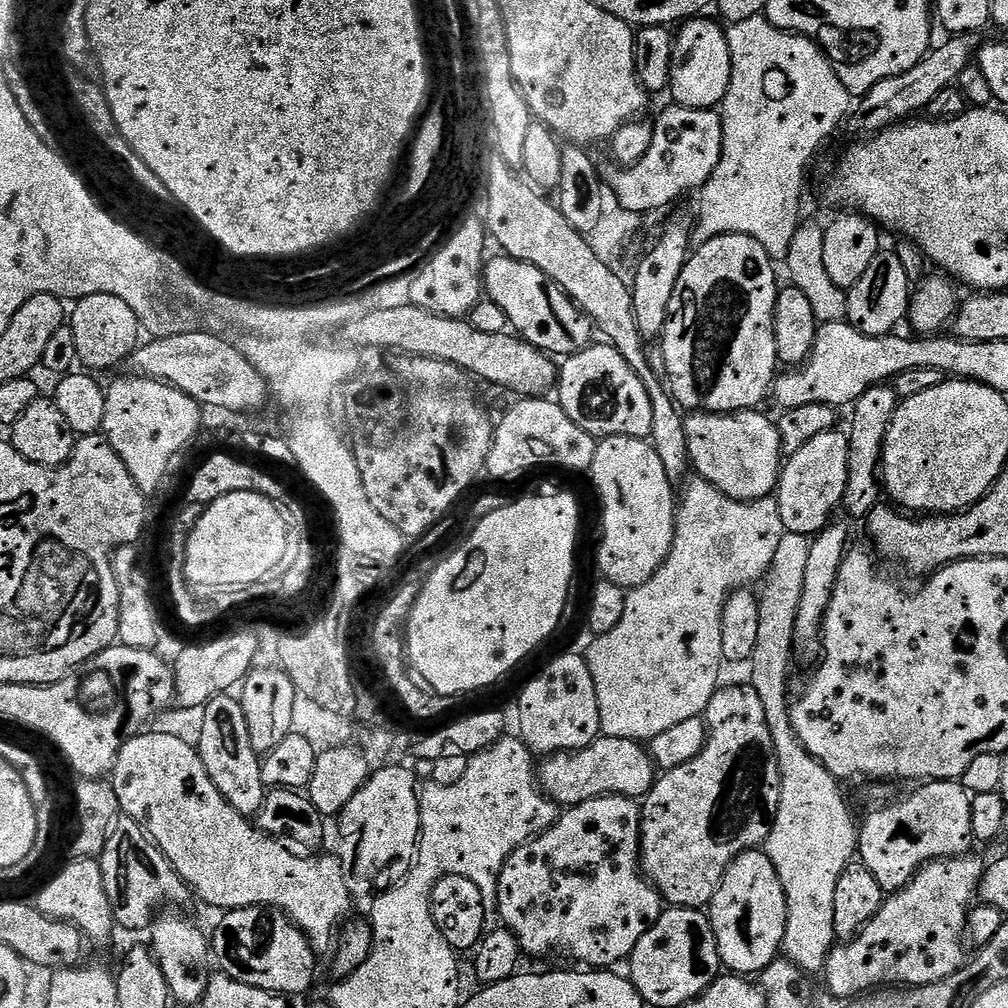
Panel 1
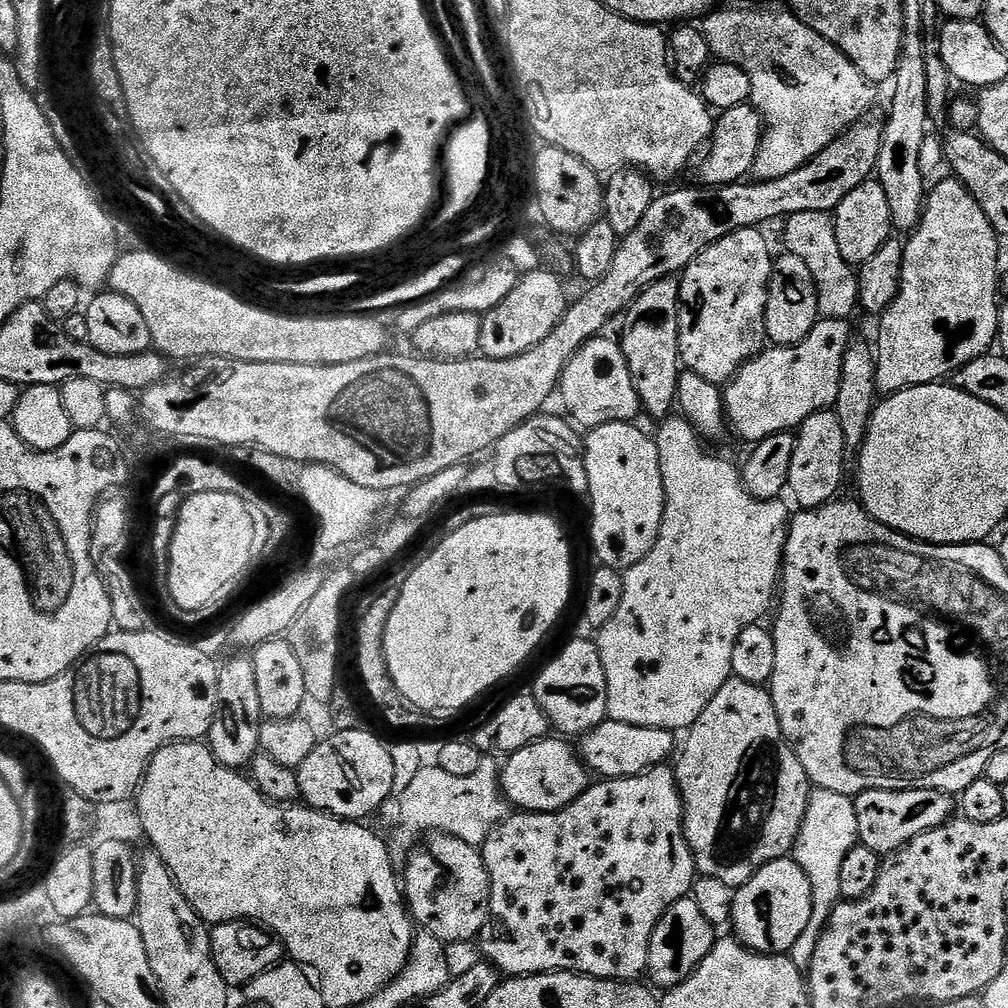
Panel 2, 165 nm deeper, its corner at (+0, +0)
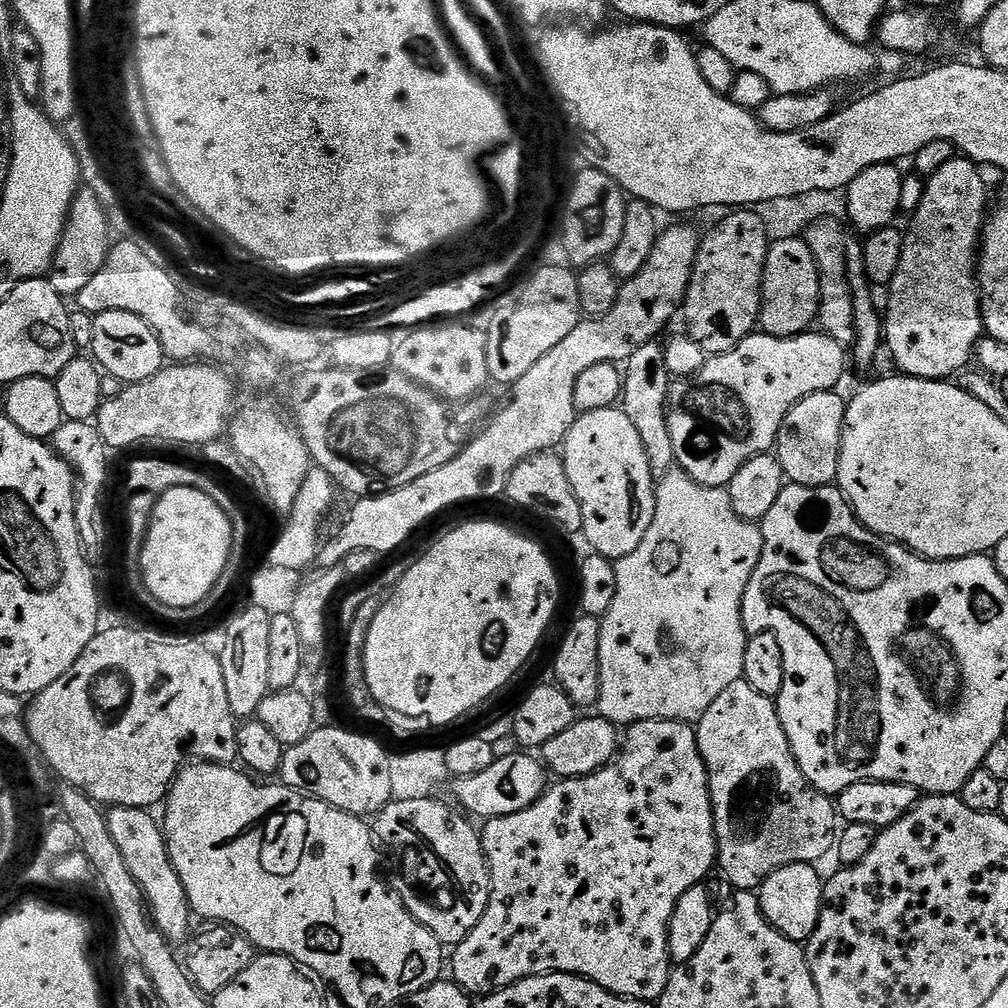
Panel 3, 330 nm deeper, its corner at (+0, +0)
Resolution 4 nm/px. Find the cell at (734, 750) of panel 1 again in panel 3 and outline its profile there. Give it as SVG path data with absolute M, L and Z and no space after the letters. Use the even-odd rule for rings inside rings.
M742 678L718 694L710 710L702 714L694 727L702 762L708 767L718 868L724 871L733 889L741 892L759 889L764 880L779 868L791 864L815 865L816 860L833 851L834 837L838 832L837 805L833 797L819 792L802 774L786 738L786 730L782 730L773 697L758 694L758 690Z

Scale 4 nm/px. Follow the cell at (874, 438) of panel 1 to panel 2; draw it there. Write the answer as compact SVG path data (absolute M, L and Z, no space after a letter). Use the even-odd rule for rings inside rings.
M955 178L939 180L937 179L935 181L937 184L933 188L931 185L924 202L924 212L920 216L920 221L916 223L916 227L912 229L904 244L902 274L900 275L900 289L898 290L898 294L894 298L894 302L890 302L888 309L879 317L880 333L877 334L876 340L874 339L876 391L884 396L892 396L895 392L901 392L914 386L947 381L953 372L957 372L959 368L966 366L966 362L974 362L974 358L989 355L993 351L1000 334L1000 305L1002 300L1001 297L998 298L996 295L1000 292L1001 237L997 236L994 226L990 222L990 218L986 218L982 206L978 206L974 194L970 194L970 190L966 190L963 182Z

